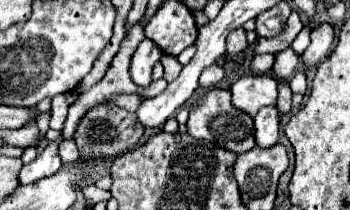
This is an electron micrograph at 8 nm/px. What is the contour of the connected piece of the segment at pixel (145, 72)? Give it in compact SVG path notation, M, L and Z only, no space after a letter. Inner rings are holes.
M141 41L137 51L133 53L131 69L129 69L133 83L149 85L151 83L151 69L161 59L161 55L163 55L161 49L155 47L153 41Z

